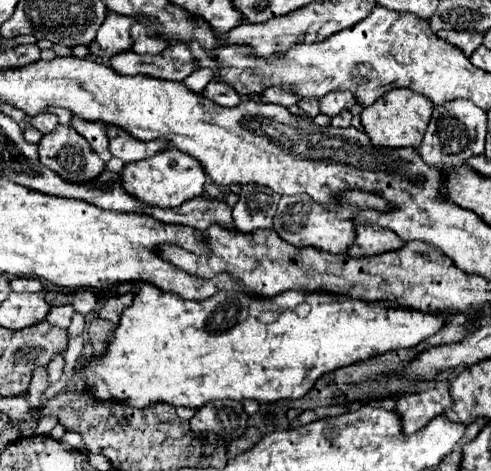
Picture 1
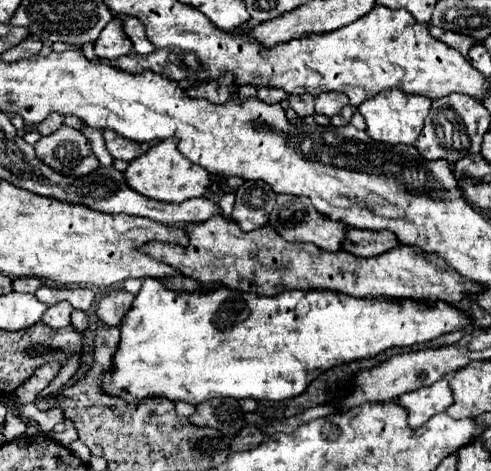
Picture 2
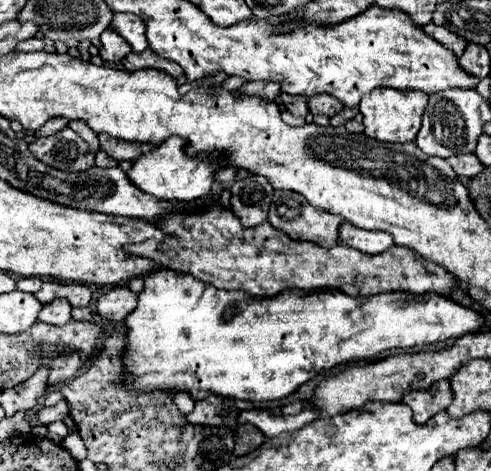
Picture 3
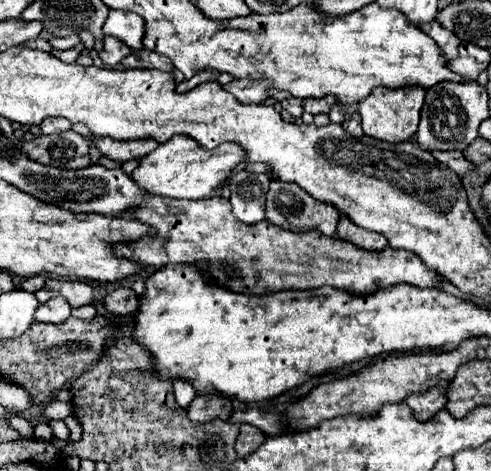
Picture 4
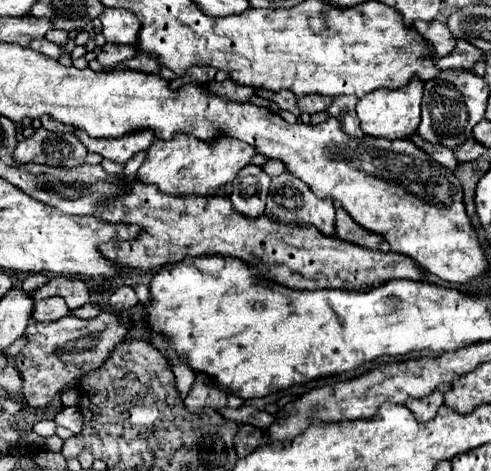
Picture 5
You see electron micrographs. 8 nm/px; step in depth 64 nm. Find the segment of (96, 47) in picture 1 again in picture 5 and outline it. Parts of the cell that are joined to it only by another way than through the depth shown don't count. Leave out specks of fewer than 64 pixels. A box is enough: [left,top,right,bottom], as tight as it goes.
[98,42,136,68]

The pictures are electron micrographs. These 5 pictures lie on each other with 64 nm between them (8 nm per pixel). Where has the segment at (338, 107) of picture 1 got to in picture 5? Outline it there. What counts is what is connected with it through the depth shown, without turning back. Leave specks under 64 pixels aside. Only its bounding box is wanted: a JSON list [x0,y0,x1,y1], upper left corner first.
[298,96,332,114]

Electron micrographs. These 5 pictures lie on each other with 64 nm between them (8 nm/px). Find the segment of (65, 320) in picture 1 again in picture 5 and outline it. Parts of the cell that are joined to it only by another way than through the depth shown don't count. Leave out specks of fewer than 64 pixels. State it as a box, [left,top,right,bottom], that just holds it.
[32,296,70,322]

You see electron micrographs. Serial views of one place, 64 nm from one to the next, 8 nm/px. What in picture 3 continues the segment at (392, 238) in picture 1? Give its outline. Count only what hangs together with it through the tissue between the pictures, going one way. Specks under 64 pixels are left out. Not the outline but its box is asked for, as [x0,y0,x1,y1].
[340,224,394,254]

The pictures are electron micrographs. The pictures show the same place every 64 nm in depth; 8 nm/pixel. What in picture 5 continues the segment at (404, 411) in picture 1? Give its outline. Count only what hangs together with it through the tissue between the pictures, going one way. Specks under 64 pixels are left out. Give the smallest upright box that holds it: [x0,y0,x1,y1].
[406,390,444,422]

